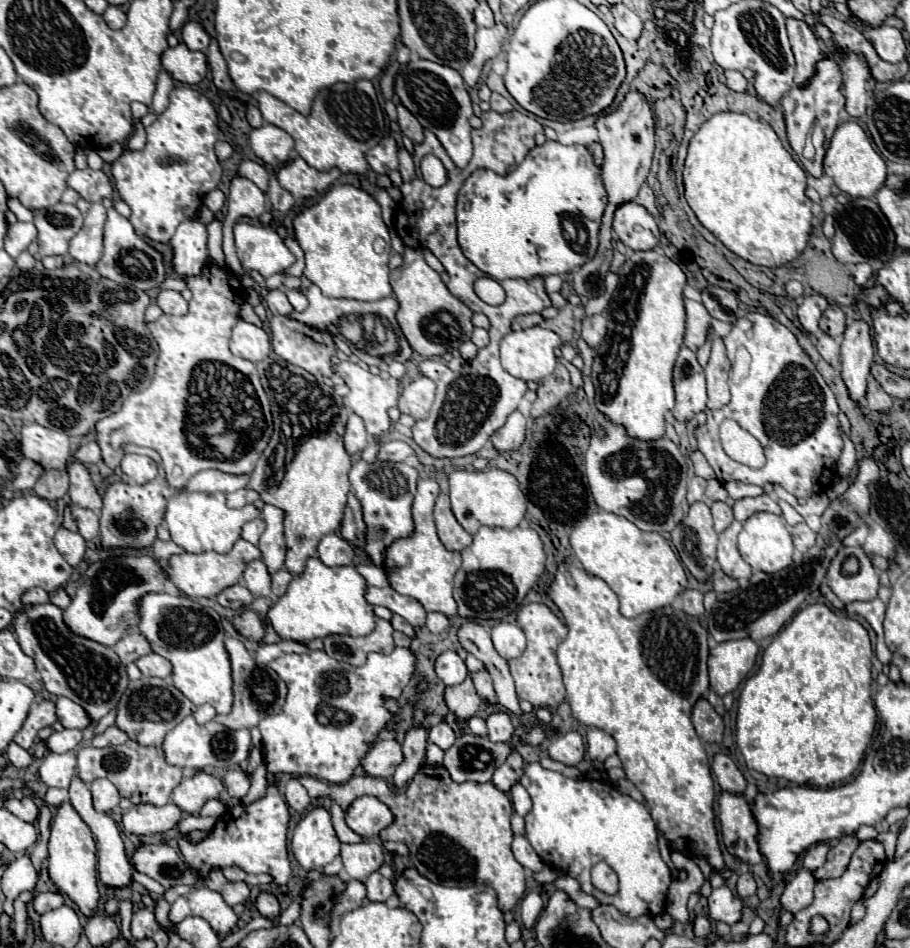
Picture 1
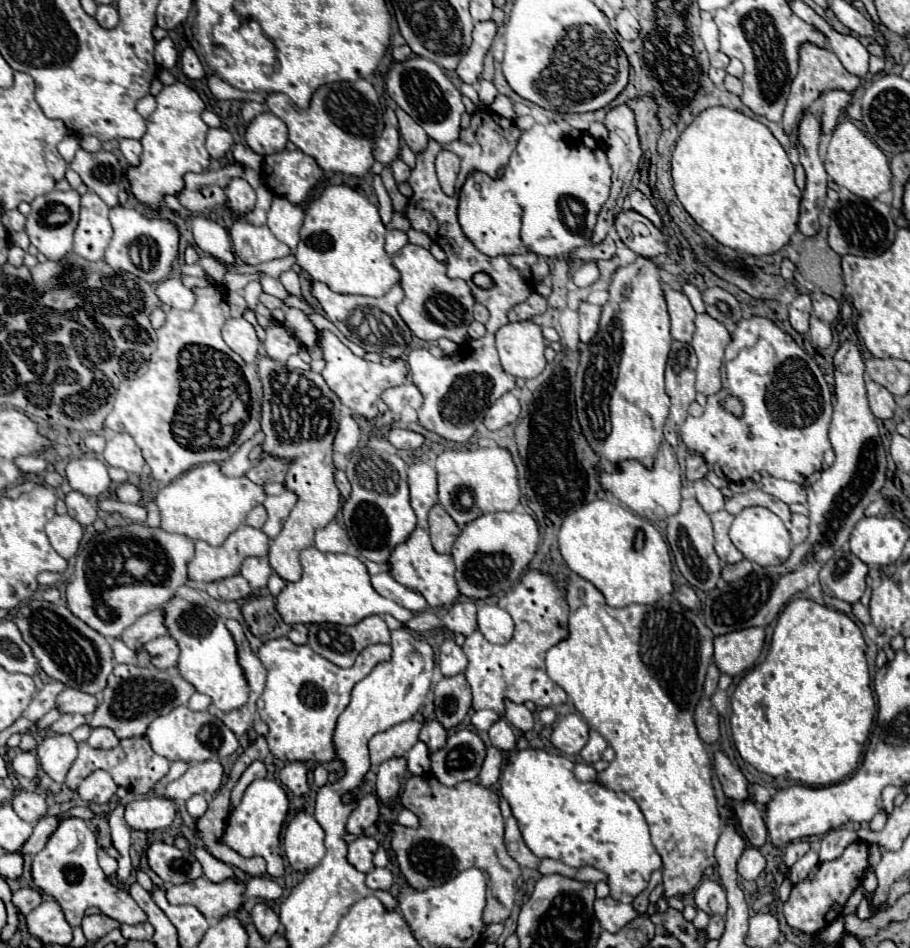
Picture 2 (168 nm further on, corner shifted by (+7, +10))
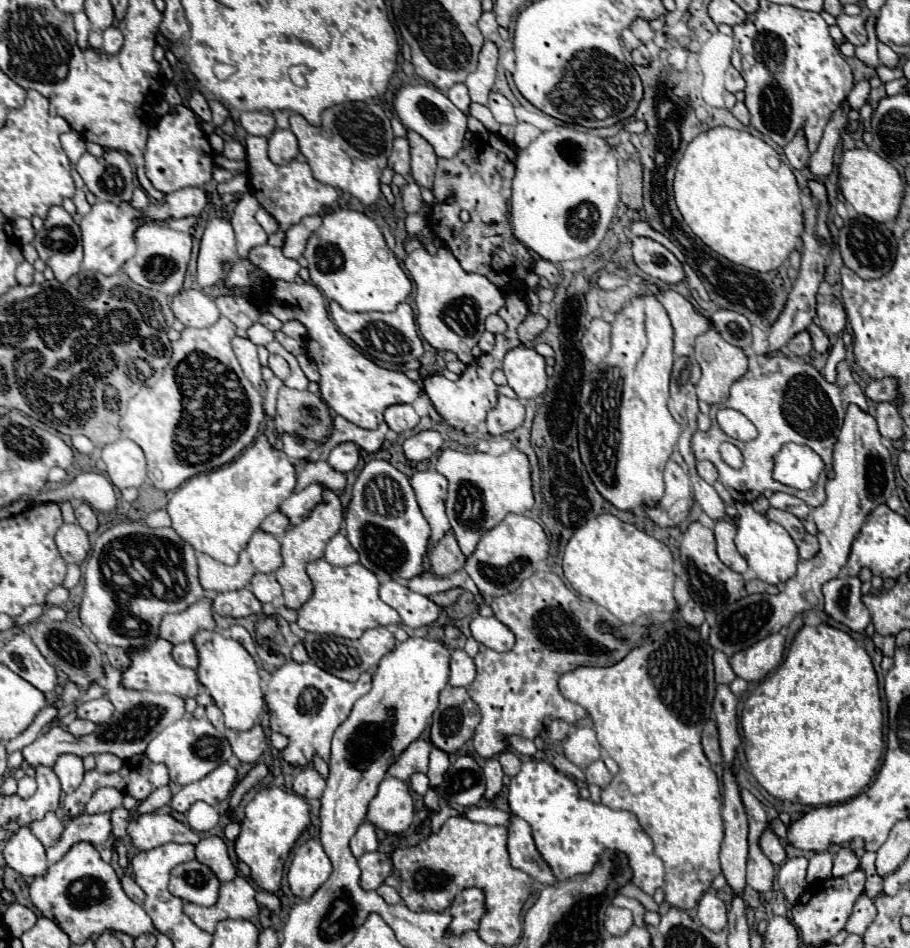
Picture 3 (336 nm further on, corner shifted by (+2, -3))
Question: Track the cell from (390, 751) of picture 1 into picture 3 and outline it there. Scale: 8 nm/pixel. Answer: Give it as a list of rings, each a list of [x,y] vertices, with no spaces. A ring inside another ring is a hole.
[[[414,740],[400,756],[400,760],[396,760],[396,764],[392,764],[392,768],[388,770],[390,776],[400,778],[404,782],[410,780],[410,776],[414,772],[424,772],[428,770],[428,754],[432,750],[432,744],[428,740]]]

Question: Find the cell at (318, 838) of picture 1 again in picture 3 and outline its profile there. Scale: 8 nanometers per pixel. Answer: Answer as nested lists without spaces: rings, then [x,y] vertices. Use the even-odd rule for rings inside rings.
[[[308,840],[296,848],[288,868],[288,884],[294,896],[310,898],[330,876],[332,864],[318,840]]]

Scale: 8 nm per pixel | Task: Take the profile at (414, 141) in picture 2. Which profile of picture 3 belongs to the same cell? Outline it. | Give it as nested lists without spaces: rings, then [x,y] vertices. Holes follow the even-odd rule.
[[[408,132],[408,140],[412,146],[412,178],[420,188],[432,190],[434,184],[434,172],[436,172],[436,154],[432,152],[432,146],[424,142],[416,132]]]

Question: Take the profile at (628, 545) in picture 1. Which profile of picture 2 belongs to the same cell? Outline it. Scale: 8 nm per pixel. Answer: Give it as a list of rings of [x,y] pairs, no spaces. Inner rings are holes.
[[[597,499],[567,515],[559,531],[559,551],[579,577],[591,581],[605,595],[611,607],[655,603],[673,591],[673,565],[661,533],[649,519],[627,511],[615,501]]]

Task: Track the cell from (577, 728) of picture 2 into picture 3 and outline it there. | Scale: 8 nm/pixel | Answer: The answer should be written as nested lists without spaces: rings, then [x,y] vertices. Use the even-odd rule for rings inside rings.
[[[588,726],[576,728],[564,742],[564,754],[578,768],[586,770],[594,760],[600,758],[600,744],[596,740],[596,732]]]

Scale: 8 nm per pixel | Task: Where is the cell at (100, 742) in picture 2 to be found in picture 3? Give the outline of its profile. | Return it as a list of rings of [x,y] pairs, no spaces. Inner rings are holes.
[[[100,754],[96,756],[96,770],[102,772],[102,774],[108,774],[108,772],[118,772],[122,768],[122,760],[118,756],[112,756],[112,754]]]

